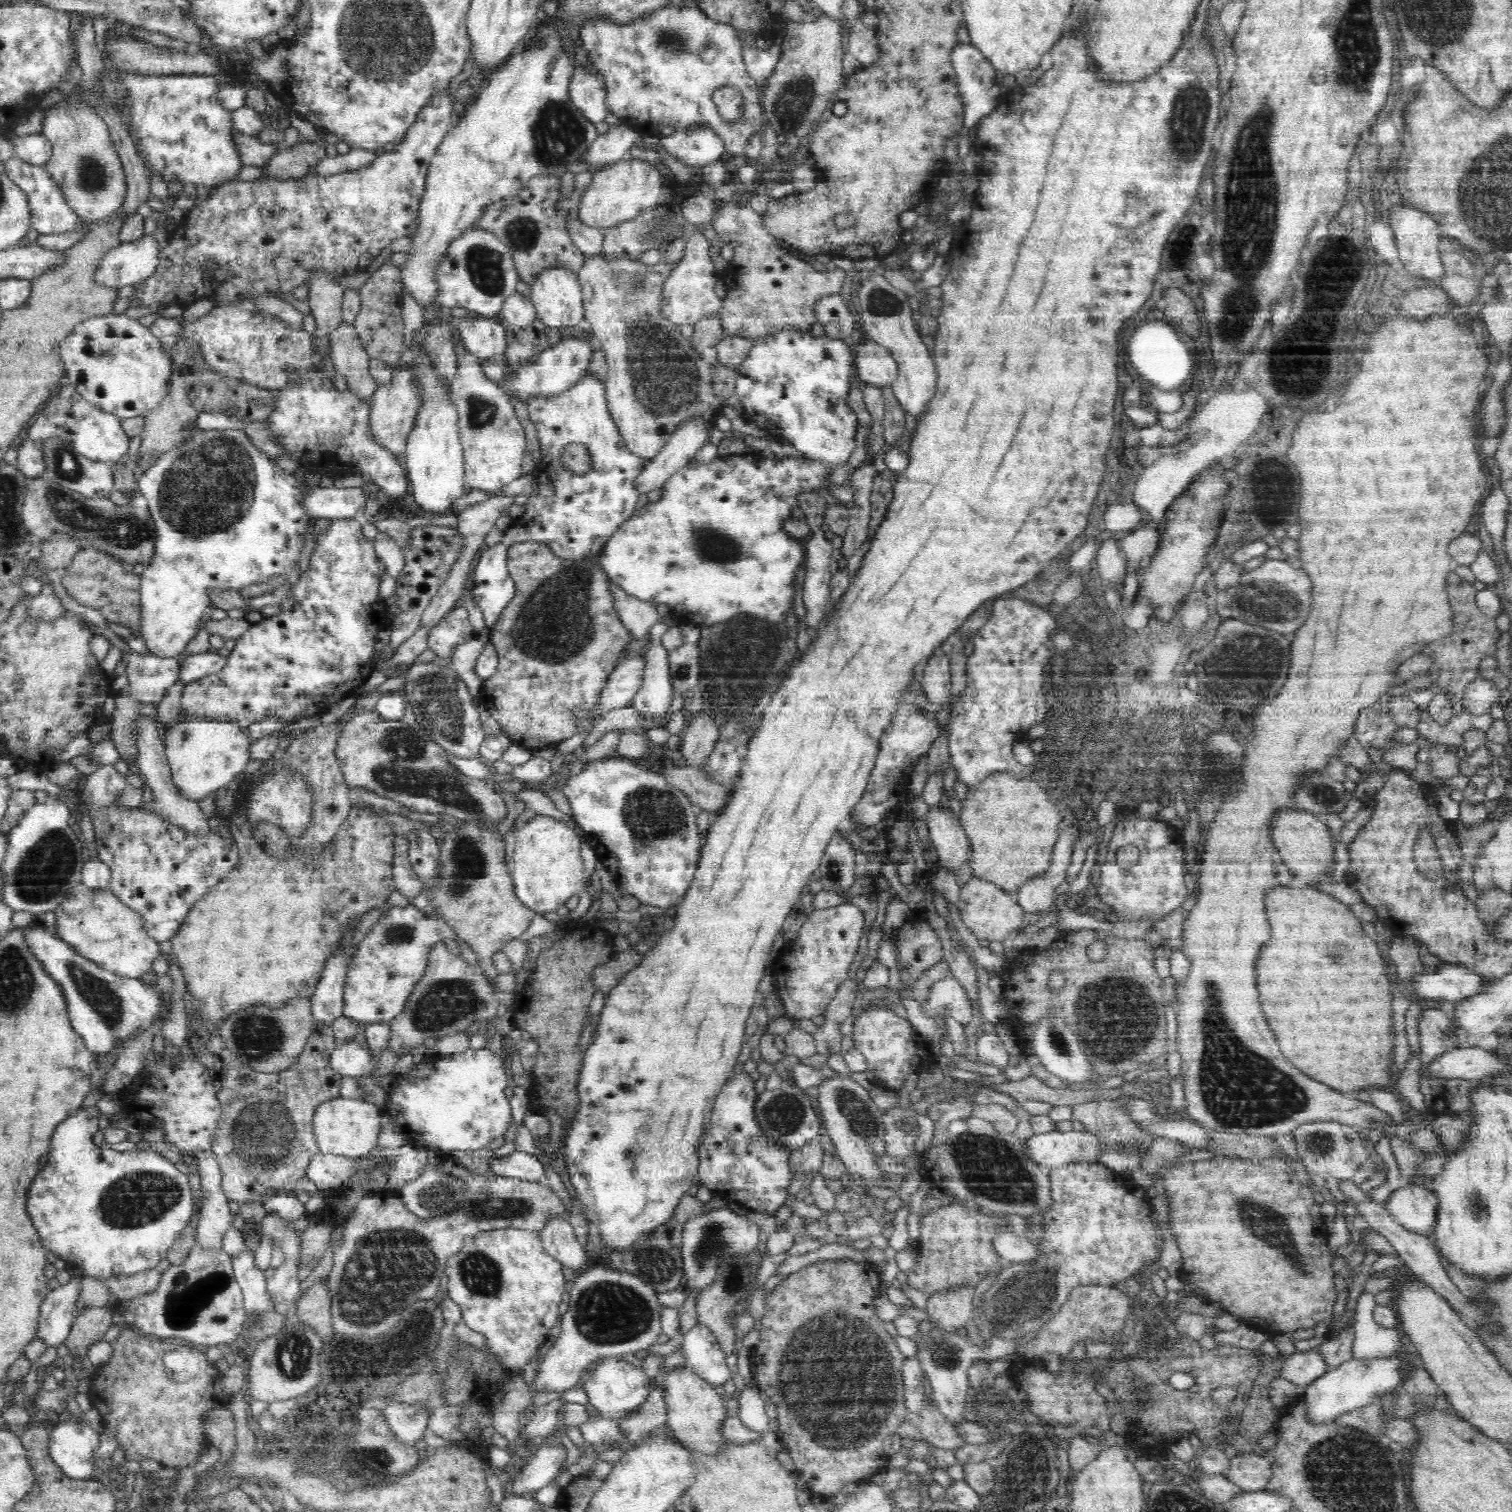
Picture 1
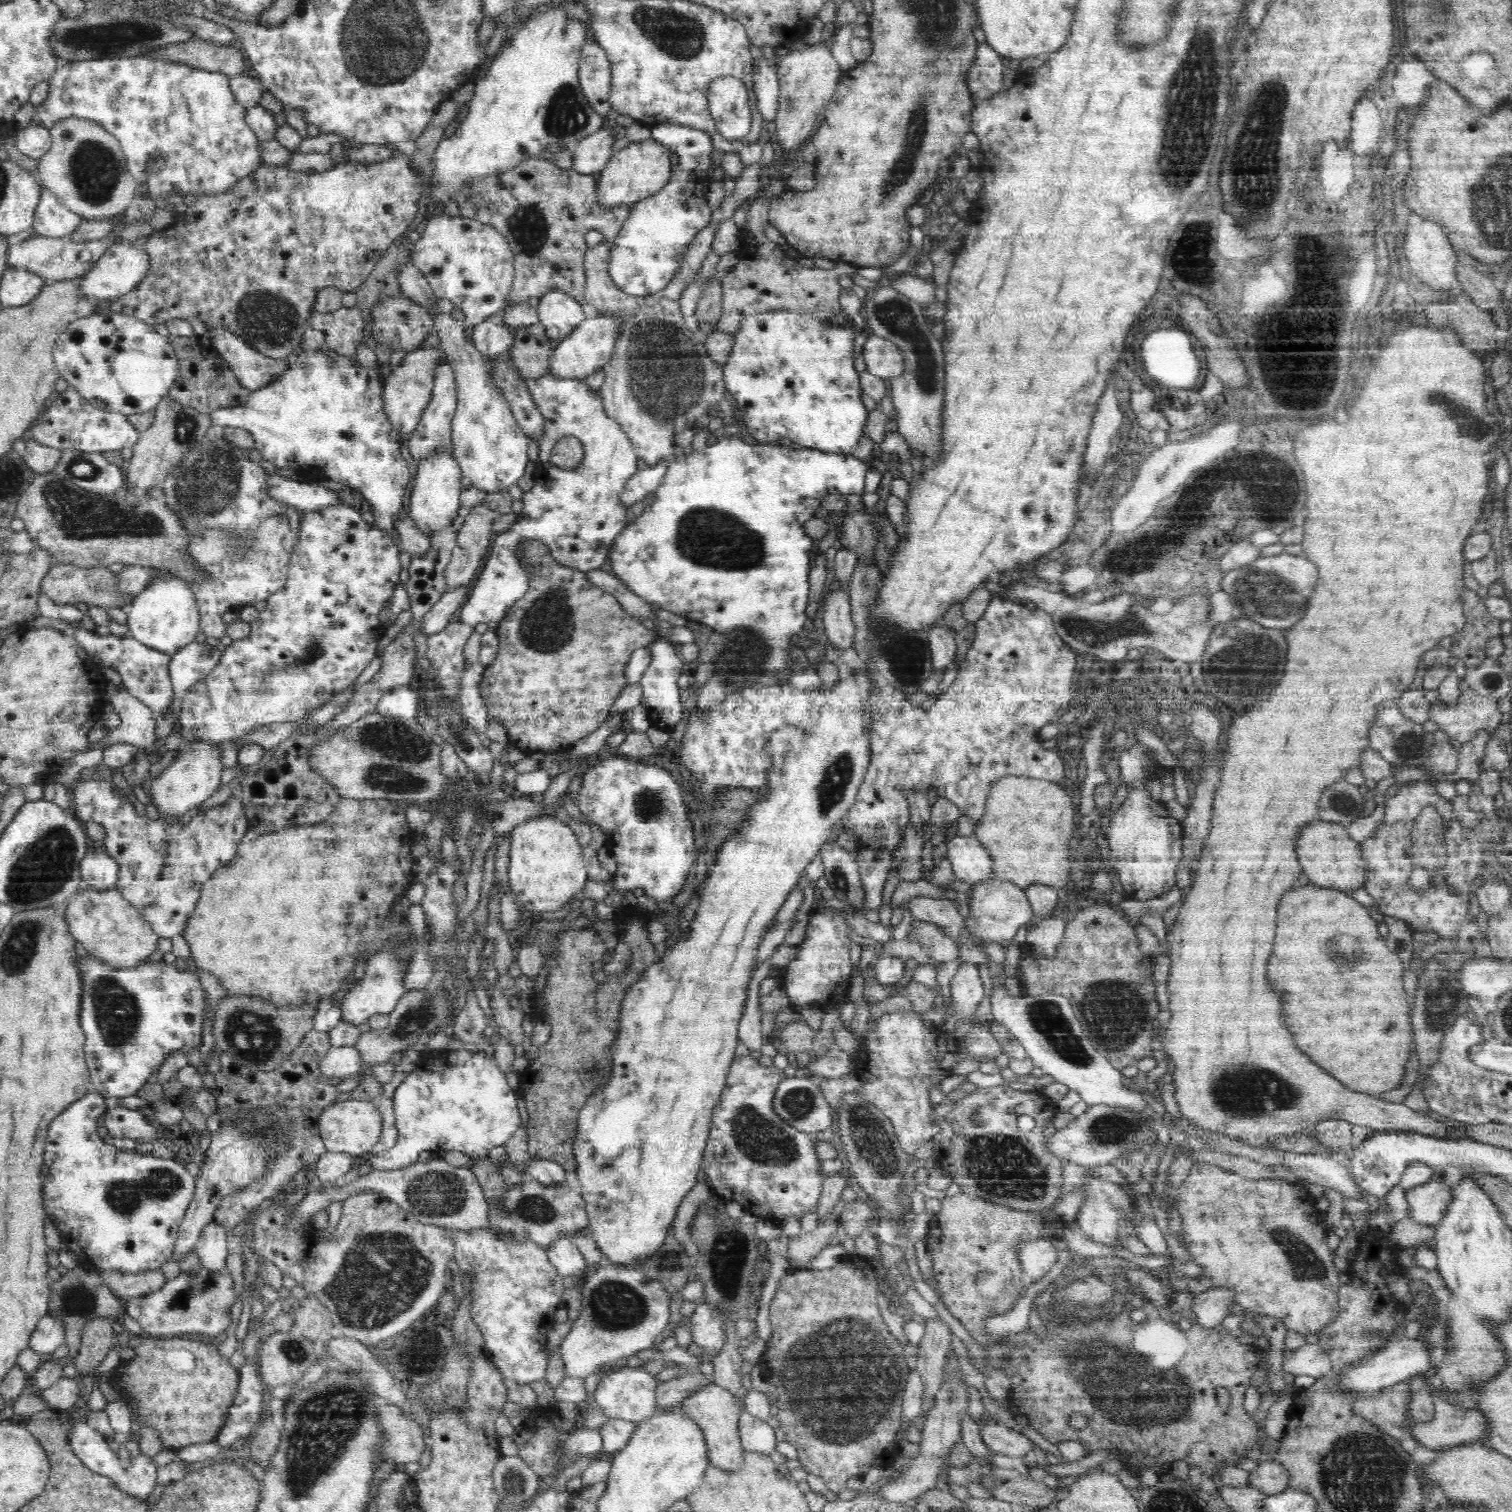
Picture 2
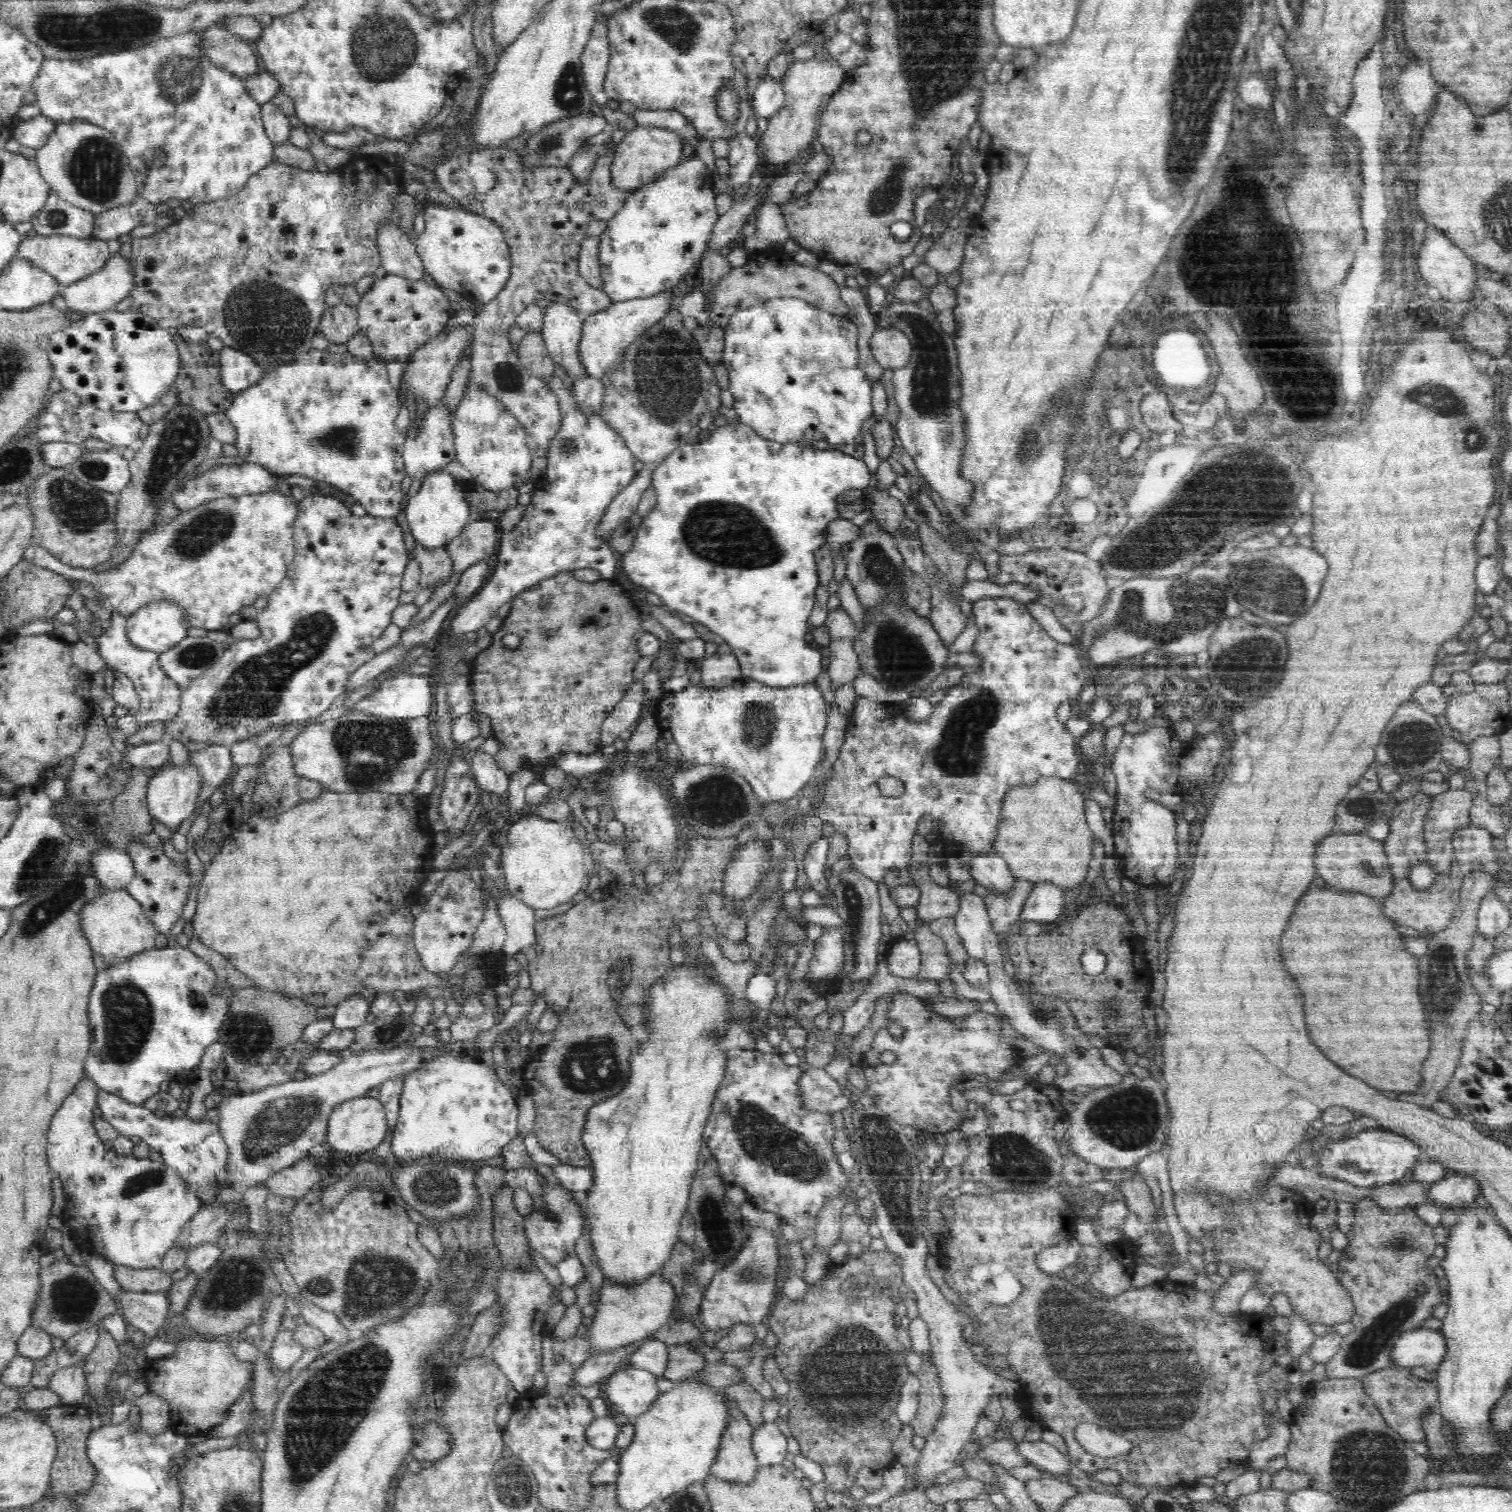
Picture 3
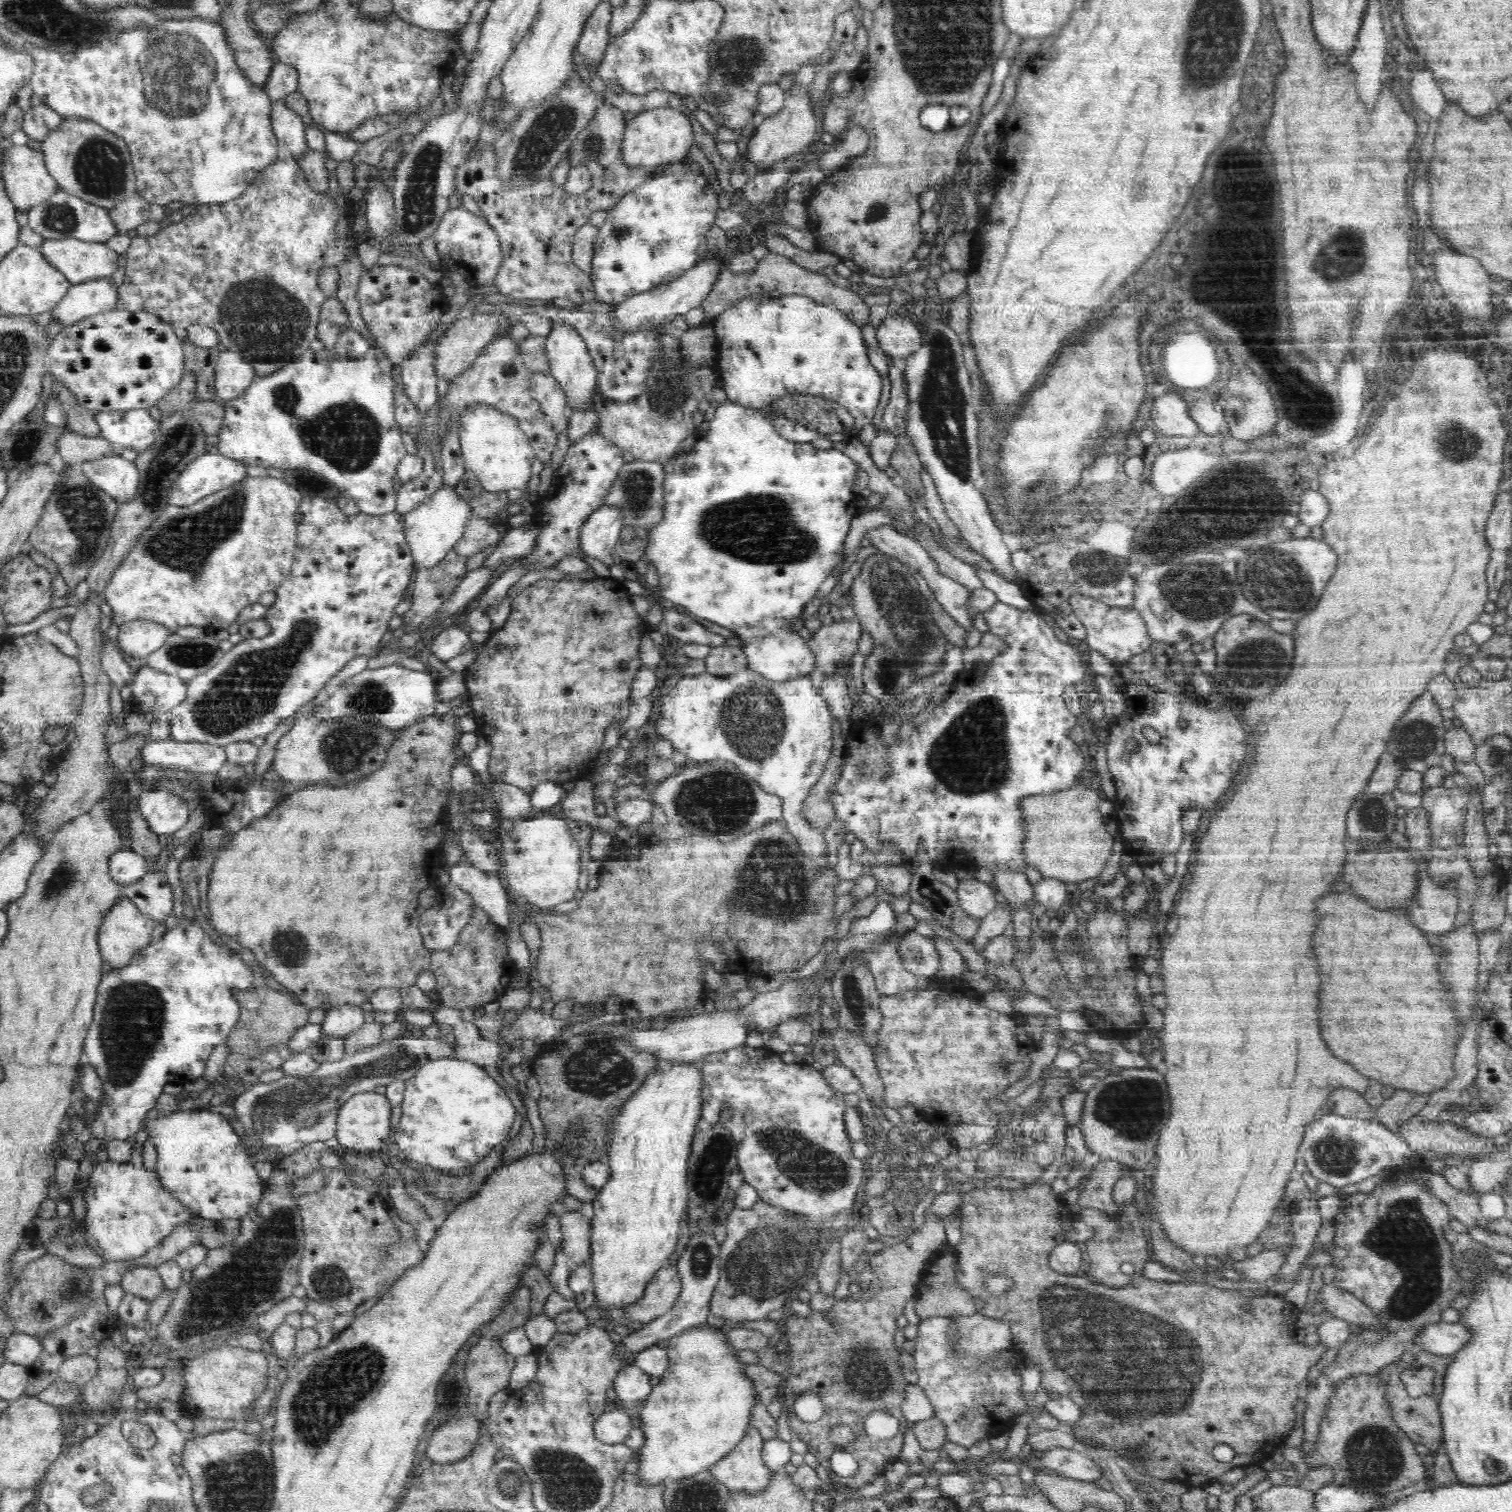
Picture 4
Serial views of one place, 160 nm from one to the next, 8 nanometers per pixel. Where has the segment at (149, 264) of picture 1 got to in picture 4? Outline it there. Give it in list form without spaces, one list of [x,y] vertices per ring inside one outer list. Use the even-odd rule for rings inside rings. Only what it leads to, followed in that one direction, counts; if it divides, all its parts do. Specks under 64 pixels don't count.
[[[110,277],[97,278],[77,285],[71,285],[63,299],[51,310],[52,319],[60,322],[62,326],[71,325],[112,309],[116,309],[118,300],[118,287],[112,284]]]

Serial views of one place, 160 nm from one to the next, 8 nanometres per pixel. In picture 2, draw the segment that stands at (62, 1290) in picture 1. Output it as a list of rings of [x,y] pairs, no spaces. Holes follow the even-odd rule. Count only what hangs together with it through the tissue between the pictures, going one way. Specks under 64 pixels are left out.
[[[47,1314],[38,1322],[36,1331],[30,1338],[29,1349],[38,1356],[51,1358],[56,1349],[65,1344],[65,1335],[63,1323]]]

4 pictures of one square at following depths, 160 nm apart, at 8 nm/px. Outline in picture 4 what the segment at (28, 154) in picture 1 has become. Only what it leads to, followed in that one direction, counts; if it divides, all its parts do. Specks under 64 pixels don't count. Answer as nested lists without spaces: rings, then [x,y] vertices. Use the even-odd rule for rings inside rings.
[[[40,104],[25,113],[22,130],[30,139],[42,142],[48,133],[56,130],[62,124],[63,120],[64,118],[55,110],[48,108],[45,104]]]

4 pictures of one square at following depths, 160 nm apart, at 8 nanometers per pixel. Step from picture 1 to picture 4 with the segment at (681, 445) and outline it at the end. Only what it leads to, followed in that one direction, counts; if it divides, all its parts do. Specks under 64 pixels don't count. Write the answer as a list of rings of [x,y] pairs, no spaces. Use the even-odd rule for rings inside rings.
[[[602,505],[580,526],[582,552],[611,567],[613,565],[611,552],[614,550],[614,545],[619,542],[622,528],[624,528],[622,509]]]

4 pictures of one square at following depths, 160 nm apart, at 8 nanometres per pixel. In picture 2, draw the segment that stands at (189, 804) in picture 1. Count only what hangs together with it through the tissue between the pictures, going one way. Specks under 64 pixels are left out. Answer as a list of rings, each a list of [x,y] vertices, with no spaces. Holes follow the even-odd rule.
[[[121,684],[110,686],[107,693],[109,708],[114,708],[121,718],[120,725],[111,729],[99,742],[89,744],[86,750],[105,749],[112,744],[126,743],[137,746],[148,756],[155,754],[160,759],[160,751],[156,751],[156,722],[151,708],[141,700],[132,696]]]

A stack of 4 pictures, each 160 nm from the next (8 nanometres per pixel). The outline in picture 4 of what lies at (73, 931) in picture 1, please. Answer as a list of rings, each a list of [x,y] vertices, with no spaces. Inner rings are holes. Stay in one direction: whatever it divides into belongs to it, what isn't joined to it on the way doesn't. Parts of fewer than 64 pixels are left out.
[[[126,896],[120,898],[112,910],[104,915],[98,931],[98,946],[103,961],[108,962],[113,969],[127,966],[132,956],[151,942],[151,933],[156,924],[152,917],[142,914]]]

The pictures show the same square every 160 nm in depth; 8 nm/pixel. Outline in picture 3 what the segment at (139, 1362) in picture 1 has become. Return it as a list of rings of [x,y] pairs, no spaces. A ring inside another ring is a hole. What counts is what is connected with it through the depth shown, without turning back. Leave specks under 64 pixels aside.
[[[211,1338],[206,1340],[192,1339],[190,1341],[182,1341],[176,1344],[176,1352],[171,1356],[166,1356],[161,1359],[147,1359],[144,1367],[144,1381],[148,1383],[148,1392],[156,1395],[158,1398],[166,1400],[167,1405],[171,1408],[169,1428],[175,1431],[176,1434],[183,1434],[184,1436],[192,1436],[193,1434],[205,1434],[213,1427],[218,1426],[226,1416],[228,1407],[248,1388],[248,1384],[254,1380],[254,1364],[253,1361],[240,1360],[236,1358],[236,1354],[232,1347],[231,1339],[226,1338]]]

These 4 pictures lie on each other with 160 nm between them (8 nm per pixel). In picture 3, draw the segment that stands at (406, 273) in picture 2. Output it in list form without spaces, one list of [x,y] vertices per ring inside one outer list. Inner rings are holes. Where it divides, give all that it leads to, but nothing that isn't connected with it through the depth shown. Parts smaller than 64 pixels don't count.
[[[384,222],[378,228],[378,250],[387,274],[408,280],[423,280],[425,268],[413,241],[400,227]]]

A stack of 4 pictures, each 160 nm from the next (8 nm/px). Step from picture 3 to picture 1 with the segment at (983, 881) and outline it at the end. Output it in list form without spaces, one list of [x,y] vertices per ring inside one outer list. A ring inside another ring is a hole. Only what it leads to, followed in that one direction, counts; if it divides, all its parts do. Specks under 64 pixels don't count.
[[[938,804],[929,808],[926,822],[930,829],[930,839],[939,855],[940,865],[953,872],[956,867],[968,865],[972,849],[970,839],[959,819]]]

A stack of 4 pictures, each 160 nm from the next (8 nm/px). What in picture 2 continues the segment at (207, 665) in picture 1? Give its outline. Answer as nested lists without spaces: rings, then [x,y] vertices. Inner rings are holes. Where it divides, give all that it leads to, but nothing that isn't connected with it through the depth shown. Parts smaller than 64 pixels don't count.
[[[196,640],[171,655],[169,675],[175,698],[182,698],[191,686],[204,678],[220,662],[222,647],[212,647]]]

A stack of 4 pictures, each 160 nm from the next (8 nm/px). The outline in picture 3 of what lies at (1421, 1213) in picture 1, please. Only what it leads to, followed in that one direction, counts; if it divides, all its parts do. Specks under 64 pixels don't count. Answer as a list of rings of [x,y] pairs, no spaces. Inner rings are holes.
[[[1456,1173],[1442,1180],[1428,1184],[1427,1198],[1431,1204],[1444,1210],[1451,1207],[1461,1209],[1472,1202],[1481,1199],[1478,1181],[1471,1176]]]

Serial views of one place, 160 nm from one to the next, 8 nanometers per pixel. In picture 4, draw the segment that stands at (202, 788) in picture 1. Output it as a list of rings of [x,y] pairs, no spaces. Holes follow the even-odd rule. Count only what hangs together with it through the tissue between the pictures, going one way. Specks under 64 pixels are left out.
[[[137,790],[139,809],[156,835],[169,835],[184,829],[190,818],[190,804],[168,790]]]

